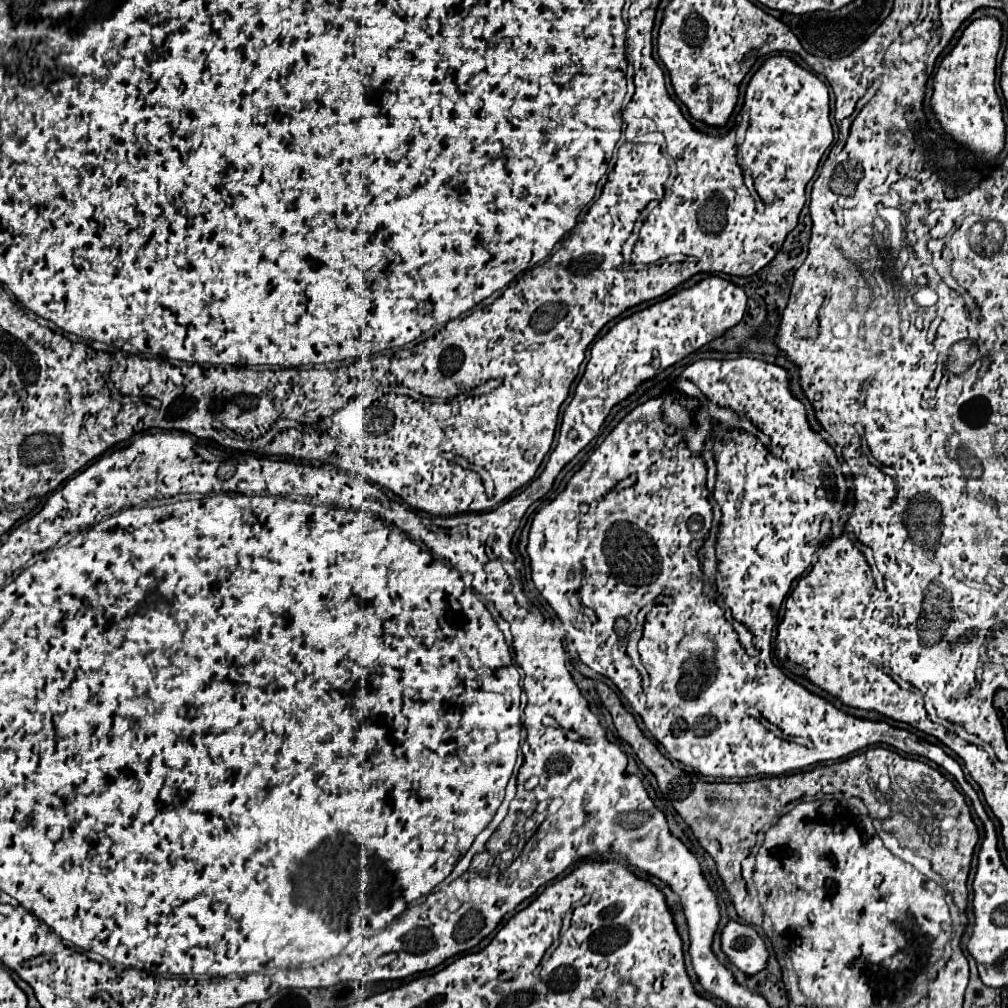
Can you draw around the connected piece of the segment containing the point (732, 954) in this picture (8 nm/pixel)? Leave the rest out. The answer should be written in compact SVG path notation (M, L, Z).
M730 920L722 932L722 950L730 962L748 976L754 976L768 966L768 948L750 924Z

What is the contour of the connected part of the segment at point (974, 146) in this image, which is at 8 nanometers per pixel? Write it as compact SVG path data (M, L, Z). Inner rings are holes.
M992 16L974 20L962 34L960 42L956 44L956 48L944 56L936 76L933 76L933 96L931 99L931 108L942 128L964 148L972 150L978 154L978 158L986 160L986 162L994 162L996 154L1004 148L1004 120L1002 120L1002 106L1000 106L1000 98L996 94L994 88L994 70L996 70L996 54L1000 48L1000 36L1002 36L1002 28L1000 22Z

